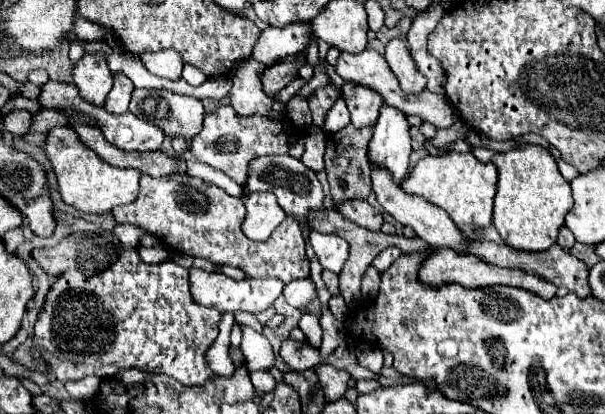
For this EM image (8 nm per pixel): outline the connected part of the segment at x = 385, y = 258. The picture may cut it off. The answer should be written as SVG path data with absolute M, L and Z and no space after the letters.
M387 247L387 249L383 249L375 259L373 259L373 267L379 271L379 273L383 273L383 271L387 271L389 267L391 267L391 263L399 257L401 253L399 253L399 249L395 249L395 247Z

